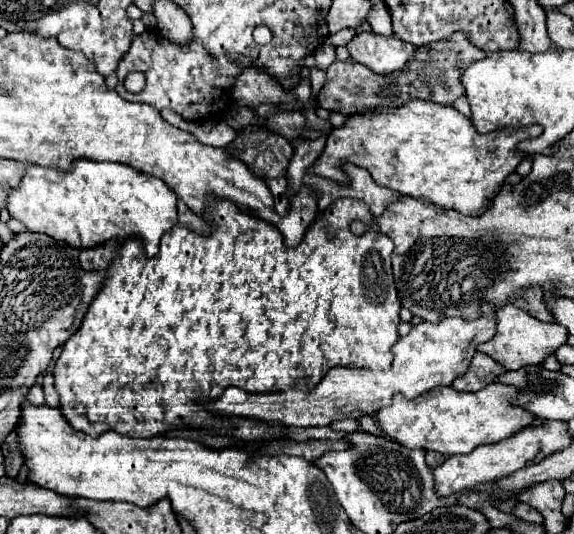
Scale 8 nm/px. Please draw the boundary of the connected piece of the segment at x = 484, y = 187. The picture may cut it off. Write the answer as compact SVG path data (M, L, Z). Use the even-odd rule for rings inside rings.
M418 99L402 107L370 109L364 111L364 115L356 113L348 117L342 127L328 133L326 147L310 171L338 185L347 185L349 178L342 171L342 165L354 163L356 167L368 169L378 185L400 195L424 199L462 215L478 215L478 211L486 211L498 187L502 187L504 179L514 173L520 163L522 155L516 153L516 145L540 133L540 125L530 125L516 131L502 129L480 135L472 121L454 107Z

